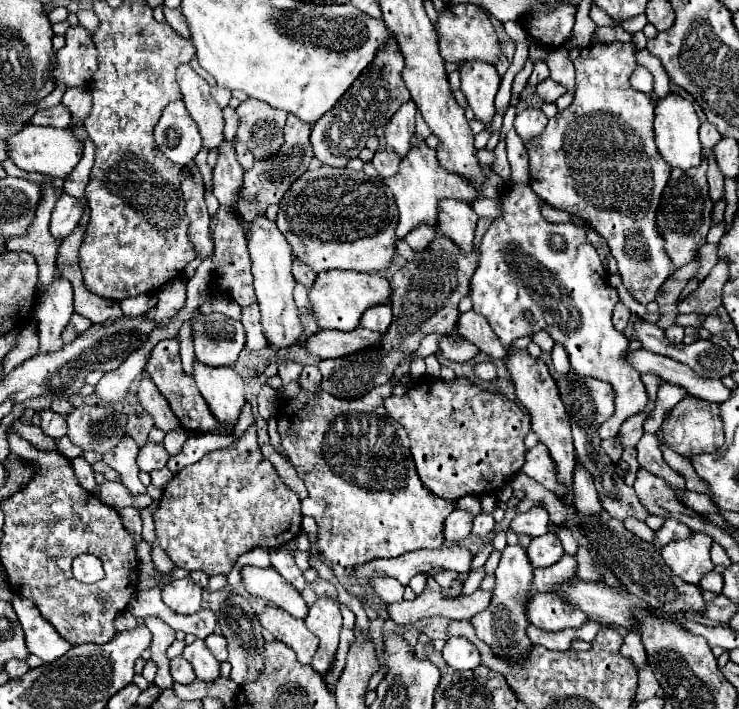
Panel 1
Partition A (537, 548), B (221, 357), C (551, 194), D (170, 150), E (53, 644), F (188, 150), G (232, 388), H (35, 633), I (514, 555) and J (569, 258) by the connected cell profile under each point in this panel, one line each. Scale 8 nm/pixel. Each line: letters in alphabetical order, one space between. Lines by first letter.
A
B
C
D F
E H
G
I
J

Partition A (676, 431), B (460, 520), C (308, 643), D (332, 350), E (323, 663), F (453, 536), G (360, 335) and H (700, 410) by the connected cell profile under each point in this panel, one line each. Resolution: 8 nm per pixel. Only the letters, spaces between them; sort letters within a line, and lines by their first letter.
A H
B F
C
D G
E

